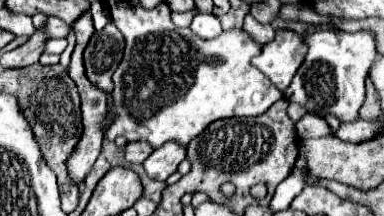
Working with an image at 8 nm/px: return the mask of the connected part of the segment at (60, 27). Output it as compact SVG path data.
M53 16L47 20L47 28L45 28L49 38L67 38L67 34L71 30L73 30L73 26L69 26L67 22L63 22L59 18L53 18Z

